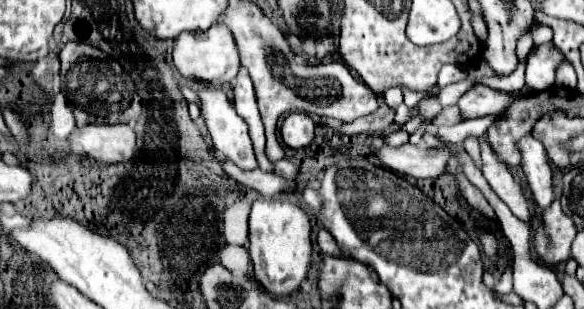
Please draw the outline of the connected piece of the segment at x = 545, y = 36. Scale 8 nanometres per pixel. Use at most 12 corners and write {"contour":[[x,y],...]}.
{"contour":[[547,25],[533,29],[533,39],[539,43],[553,41],[553,29]]}

